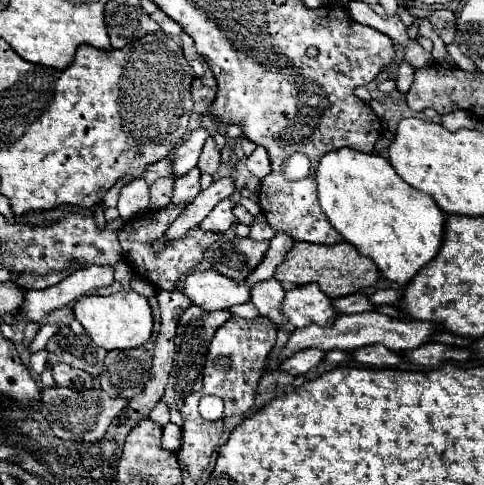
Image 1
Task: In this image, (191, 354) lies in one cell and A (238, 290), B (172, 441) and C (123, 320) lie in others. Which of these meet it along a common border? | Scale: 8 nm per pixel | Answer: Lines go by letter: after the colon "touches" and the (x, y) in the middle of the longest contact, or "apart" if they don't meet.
A: touches (207, 310)
B: touches (175, 423)
C: apart

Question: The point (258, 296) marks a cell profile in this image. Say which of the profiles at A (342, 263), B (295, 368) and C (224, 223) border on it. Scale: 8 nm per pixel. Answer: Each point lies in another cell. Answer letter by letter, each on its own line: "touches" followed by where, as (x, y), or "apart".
A: touches (279, 283)
B: apart
C: apart

